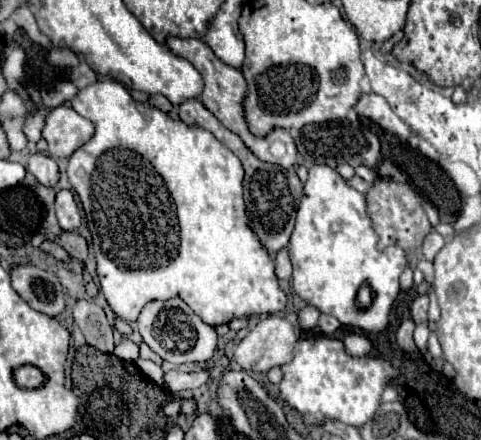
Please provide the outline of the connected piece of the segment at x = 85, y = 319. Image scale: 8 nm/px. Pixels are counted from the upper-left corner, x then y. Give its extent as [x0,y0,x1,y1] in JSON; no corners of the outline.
[73,300,113,354]

